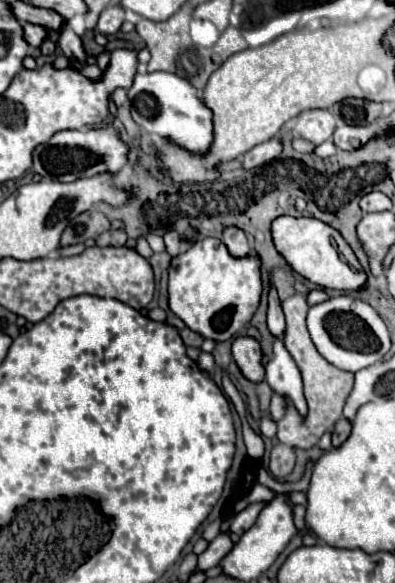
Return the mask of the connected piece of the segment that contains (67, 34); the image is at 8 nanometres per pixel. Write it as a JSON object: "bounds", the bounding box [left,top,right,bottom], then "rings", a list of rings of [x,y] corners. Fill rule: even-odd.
{"bounds":[58,22,86,62],"rings":[[[64,22],[62,28],[60,28],[58,46],[62,48],[62,52],[64,52],[68,58],[76,58],[76,60],[80,60],[80,62],[86,60],[86,54],[84,54],[82,42],[80,42],[80,38],[74,34],[74,30],[70,28],[68,22]]]}

